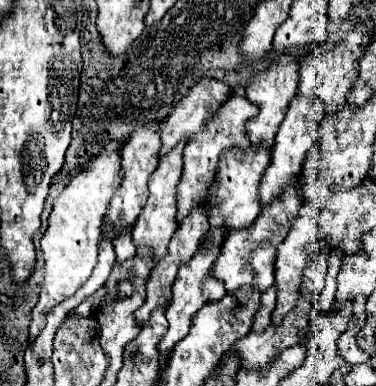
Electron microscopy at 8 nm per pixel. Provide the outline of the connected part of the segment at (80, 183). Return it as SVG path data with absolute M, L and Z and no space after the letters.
M109 141L103 145L101 153L93 157L73 179L67 181L65 189L53 203L53 211L49 215L49 227L41 237L41 251L45 259L45 279L41 283L41 295L31 315L31 339L37 337L41 327L45 327L45 315L51 307L71 297L85 279L91 277L91 271L97 263L97 243L101 239L103 217L109 207L109 201L121 183L121 141Z

